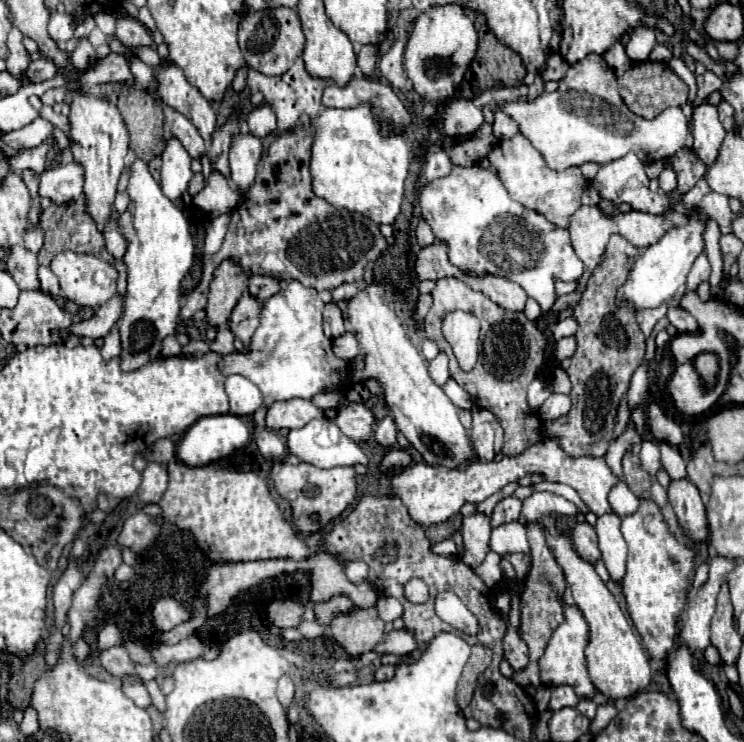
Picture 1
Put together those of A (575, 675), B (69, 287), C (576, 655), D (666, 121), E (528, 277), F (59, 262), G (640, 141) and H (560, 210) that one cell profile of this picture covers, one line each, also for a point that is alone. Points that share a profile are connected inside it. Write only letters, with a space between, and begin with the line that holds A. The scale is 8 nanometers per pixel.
A C
B F
D G
E
H

